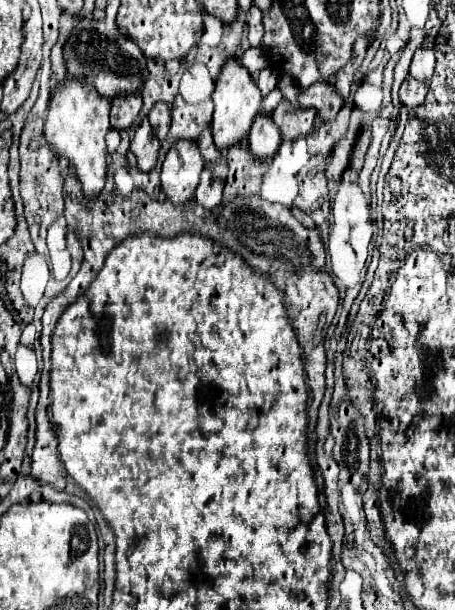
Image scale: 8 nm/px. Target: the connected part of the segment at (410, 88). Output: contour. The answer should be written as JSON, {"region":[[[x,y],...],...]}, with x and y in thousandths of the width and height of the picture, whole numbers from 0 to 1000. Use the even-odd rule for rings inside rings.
{"region":[[[903,123],[890,126],[890,133],[881,136],[881,146],[877,146],[881,169],[886,169],[899,182],[916,179],[916,175],[930,169],[934,152],[938,152],[938,136],[925,136],[925,133],[908,130]]]}

